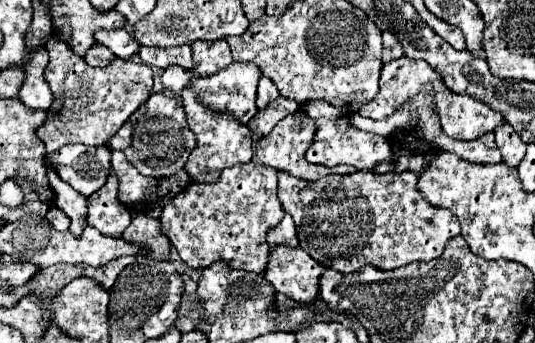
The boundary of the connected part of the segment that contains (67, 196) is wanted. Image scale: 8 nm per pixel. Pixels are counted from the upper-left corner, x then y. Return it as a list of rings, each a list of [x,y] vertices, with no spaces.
[[[46,155],[46,167],[48,167],[50,187],[52,187],[54,193],[56,193],[54,205],[56,205],[58,209],[62,209],[62,211],[70,217],[70,221],[72,221],[70,231],[72,231],[74,235],[80,235],[82,229],[86,227],[86,197],[84,197],[82,193],[74,191],[74,189],[70,189],[70,185],[58,177],[58,173],[56,173],[56,169],[52,167],[48,155]]]

